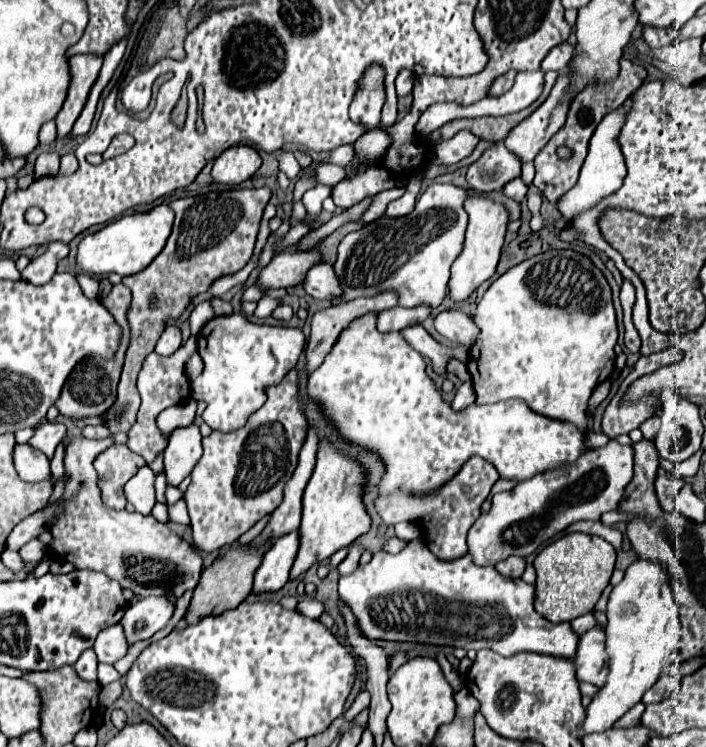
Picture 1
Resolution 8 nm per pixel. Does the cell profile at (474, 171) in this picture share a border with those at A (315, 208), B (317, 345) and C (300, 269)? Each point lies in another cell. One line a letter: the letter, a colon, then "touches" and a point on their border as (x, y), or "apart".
A: apart
B: apart
C: apart

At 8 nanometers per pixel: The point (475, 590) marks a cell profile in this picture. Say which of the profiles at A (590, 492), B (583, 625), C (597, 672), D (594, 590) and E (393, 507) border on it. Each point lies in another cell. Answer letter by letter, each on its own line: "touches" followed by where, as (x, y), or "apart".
A: touches (478, 564)
B: touches (573, 629)
C: touches (576, 647)
D: touches (541, 613)
E: touches (440, 558)

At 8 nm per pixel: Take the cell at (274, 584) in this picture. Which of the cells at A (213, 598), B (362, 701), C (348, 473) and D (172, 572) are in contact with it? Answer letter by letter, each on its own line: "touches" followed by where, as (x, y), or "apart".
A: touches (255, 570)
B: apart
C: touches (295, 554)
D: apart

